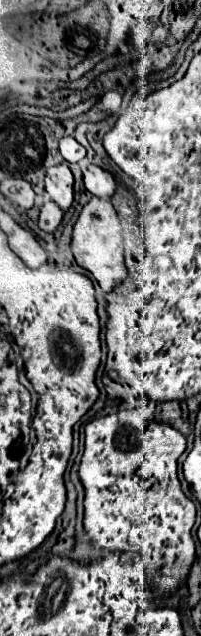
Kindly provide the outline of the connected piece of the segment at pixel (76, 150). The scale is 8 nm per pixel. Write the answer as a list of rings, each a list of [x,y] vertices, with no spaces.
[[[73,136],[61,138],[59,140],[59,150],[61,150],[61,156],[67,162],[79,162],[81,158],[85,158],[85,148]]]

